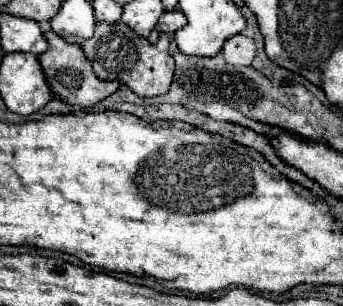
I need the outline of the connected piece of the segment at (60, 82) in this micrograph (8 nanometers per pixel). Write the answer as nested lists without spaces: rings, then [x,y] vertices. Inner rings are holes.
[[[52,30],[44,32],[44,38],[48,40],[50,48],[40,54],[40,66],[46,74],[46,82],[48,86],[52,88],[52,92],[62,100],[62,102],[68,102],[68,104],[78,104],[78,106],[96,106],[98,102],[102,102],[104,98],[108,98],[110,94],[114,94],[120,86],[120,82],[104,82],[104,80],[98,80],[94,70],[92,70],[92,64],[88,62],[84,50],[78,46],[78,44],[68,44],[64,42],[60,36],[56,36]]]

